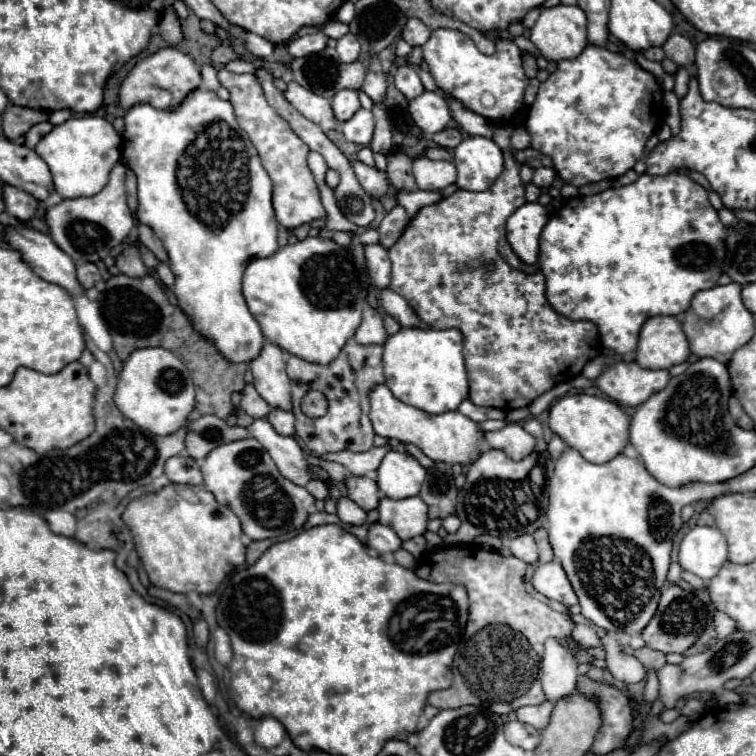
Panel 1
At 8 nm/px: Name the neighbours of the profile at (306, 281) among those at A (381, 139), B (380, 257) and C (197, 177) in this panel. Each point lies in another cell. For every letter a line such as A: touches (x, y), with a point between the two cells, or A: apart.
A: apart
B: touches (368, 277)
C: touches (243, 293)

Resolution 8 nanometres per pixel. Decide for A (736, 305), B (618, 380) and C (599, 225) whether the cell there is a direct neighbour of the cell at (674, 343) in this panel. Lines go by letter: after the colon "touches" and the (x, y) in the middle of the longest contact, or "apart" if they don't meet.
A: touches (685, 334)
B: touches (649, 368)
C: touches (643, 325)

